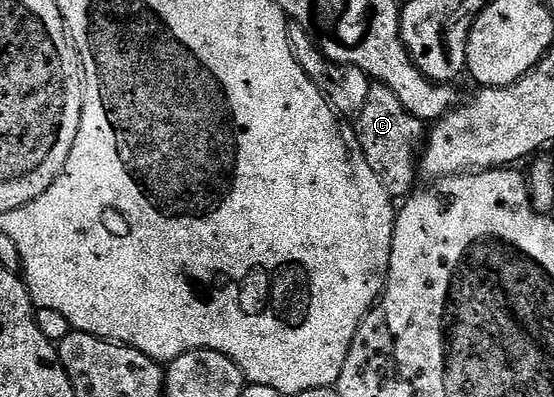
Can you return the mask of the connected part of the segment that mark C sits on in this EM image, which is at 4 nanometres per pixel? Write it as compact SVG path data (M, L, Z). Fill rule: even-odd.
M381 86L370 87L366 101L357 110L353 119L355 119L353 139L356 141L357 151L362 153L368 166L372 166L376 178L380 178L380 182L391 194L409 193L410 183L414 180L413 168L416 168L416 152L413 152L410 147L417 142L418 135L420 135L419 140L423 135L423 121L416 119L408 110L404 110L400 98L396 98L396 94L392 94L390 88Z

